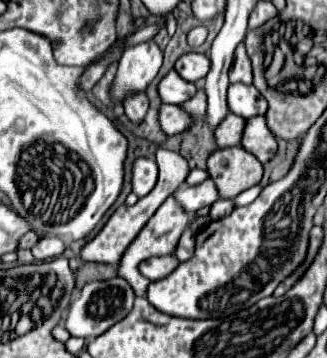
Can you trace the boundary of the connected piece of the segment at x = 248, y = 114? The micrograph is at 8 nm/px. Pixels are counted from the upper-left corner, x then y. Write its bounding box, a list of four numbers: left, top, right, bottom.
[227,84,267,118]

